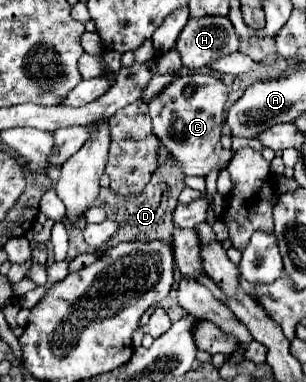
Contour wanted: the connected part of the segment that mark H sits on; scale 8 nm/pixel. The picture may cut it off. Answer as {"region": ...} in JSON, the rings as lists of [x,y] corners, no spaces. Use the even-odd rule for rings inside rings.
{"region":[[[204,16],[198,20],[188,20],[176,42],[182,64],[190,70],[198,70],[238,52],[238,46],[240,38],[232,22],[224,16]]]}

